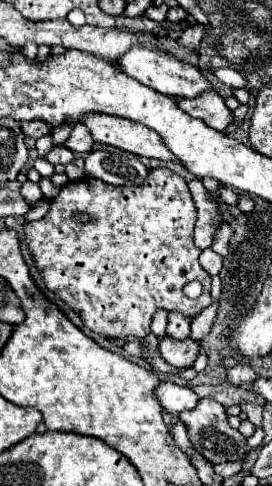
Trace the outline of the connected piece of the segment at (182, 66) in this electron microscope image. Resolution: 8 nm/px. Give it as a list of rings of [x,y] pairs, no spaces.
[[[133,46],[133,50],[129,50],[129,54],[125,54],[121,58],[121,62],[117,62],[117,66],[131,78],[135,78],[137,82],[165,94],[171,98],[197,98],[203,92],[211,92],[213,86],[211,82],[201,74],[201,70],[197,66],[191,66],[175,56],[169,54],[157,54],[157,50],[149,50],[145,46]]]

